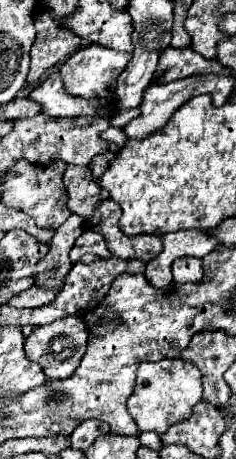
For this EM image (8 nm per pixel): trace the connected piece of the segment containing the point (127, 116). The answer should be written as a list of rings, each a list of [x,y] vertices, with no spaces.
[[[132,108],[132,110],[116,110],[116,114],[112,116],[112,126],[120,126],[120,128],[124,128],[132,118],[136,118],[140,114],[140,110],[138,108]]]

